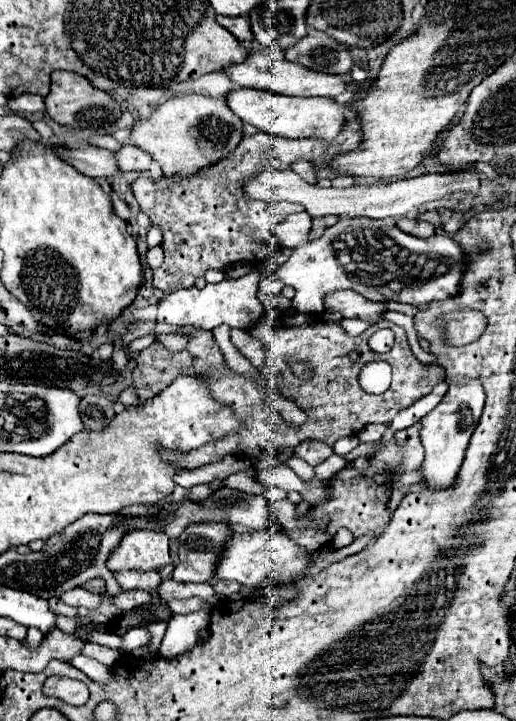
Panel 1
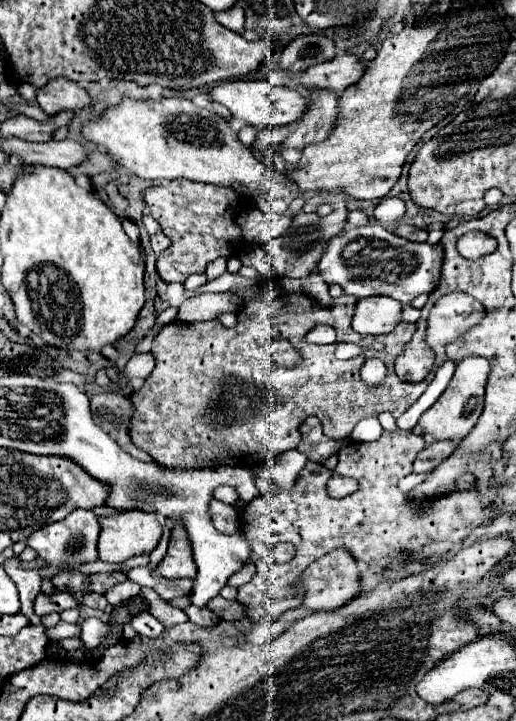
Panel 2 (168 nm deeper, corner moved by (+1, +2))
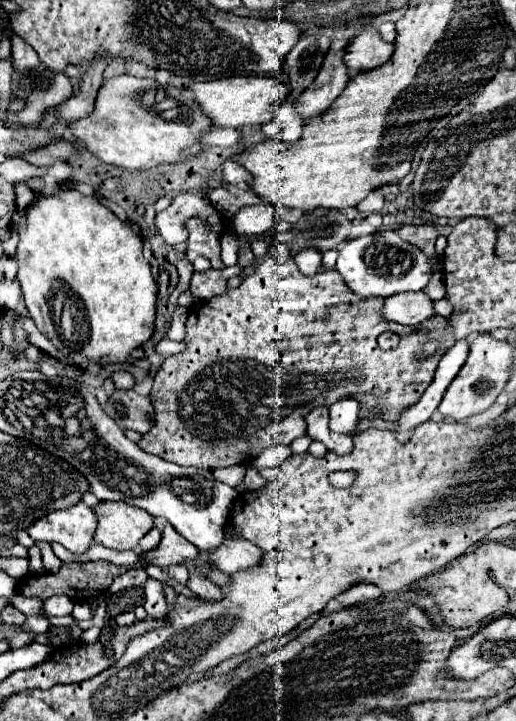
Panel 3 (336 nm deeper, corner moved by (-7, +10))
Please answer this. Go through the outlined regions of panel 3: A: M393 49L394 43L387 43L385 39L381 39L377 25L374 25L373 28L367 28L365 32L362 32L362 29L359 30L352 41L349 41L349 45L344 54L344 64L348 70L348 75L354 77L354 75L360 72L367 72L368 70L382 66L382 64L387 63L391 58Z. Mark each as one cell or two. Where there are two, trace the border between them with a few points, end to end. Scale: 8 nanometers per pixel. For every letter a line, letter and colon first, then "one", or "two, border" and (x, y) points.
A: one

